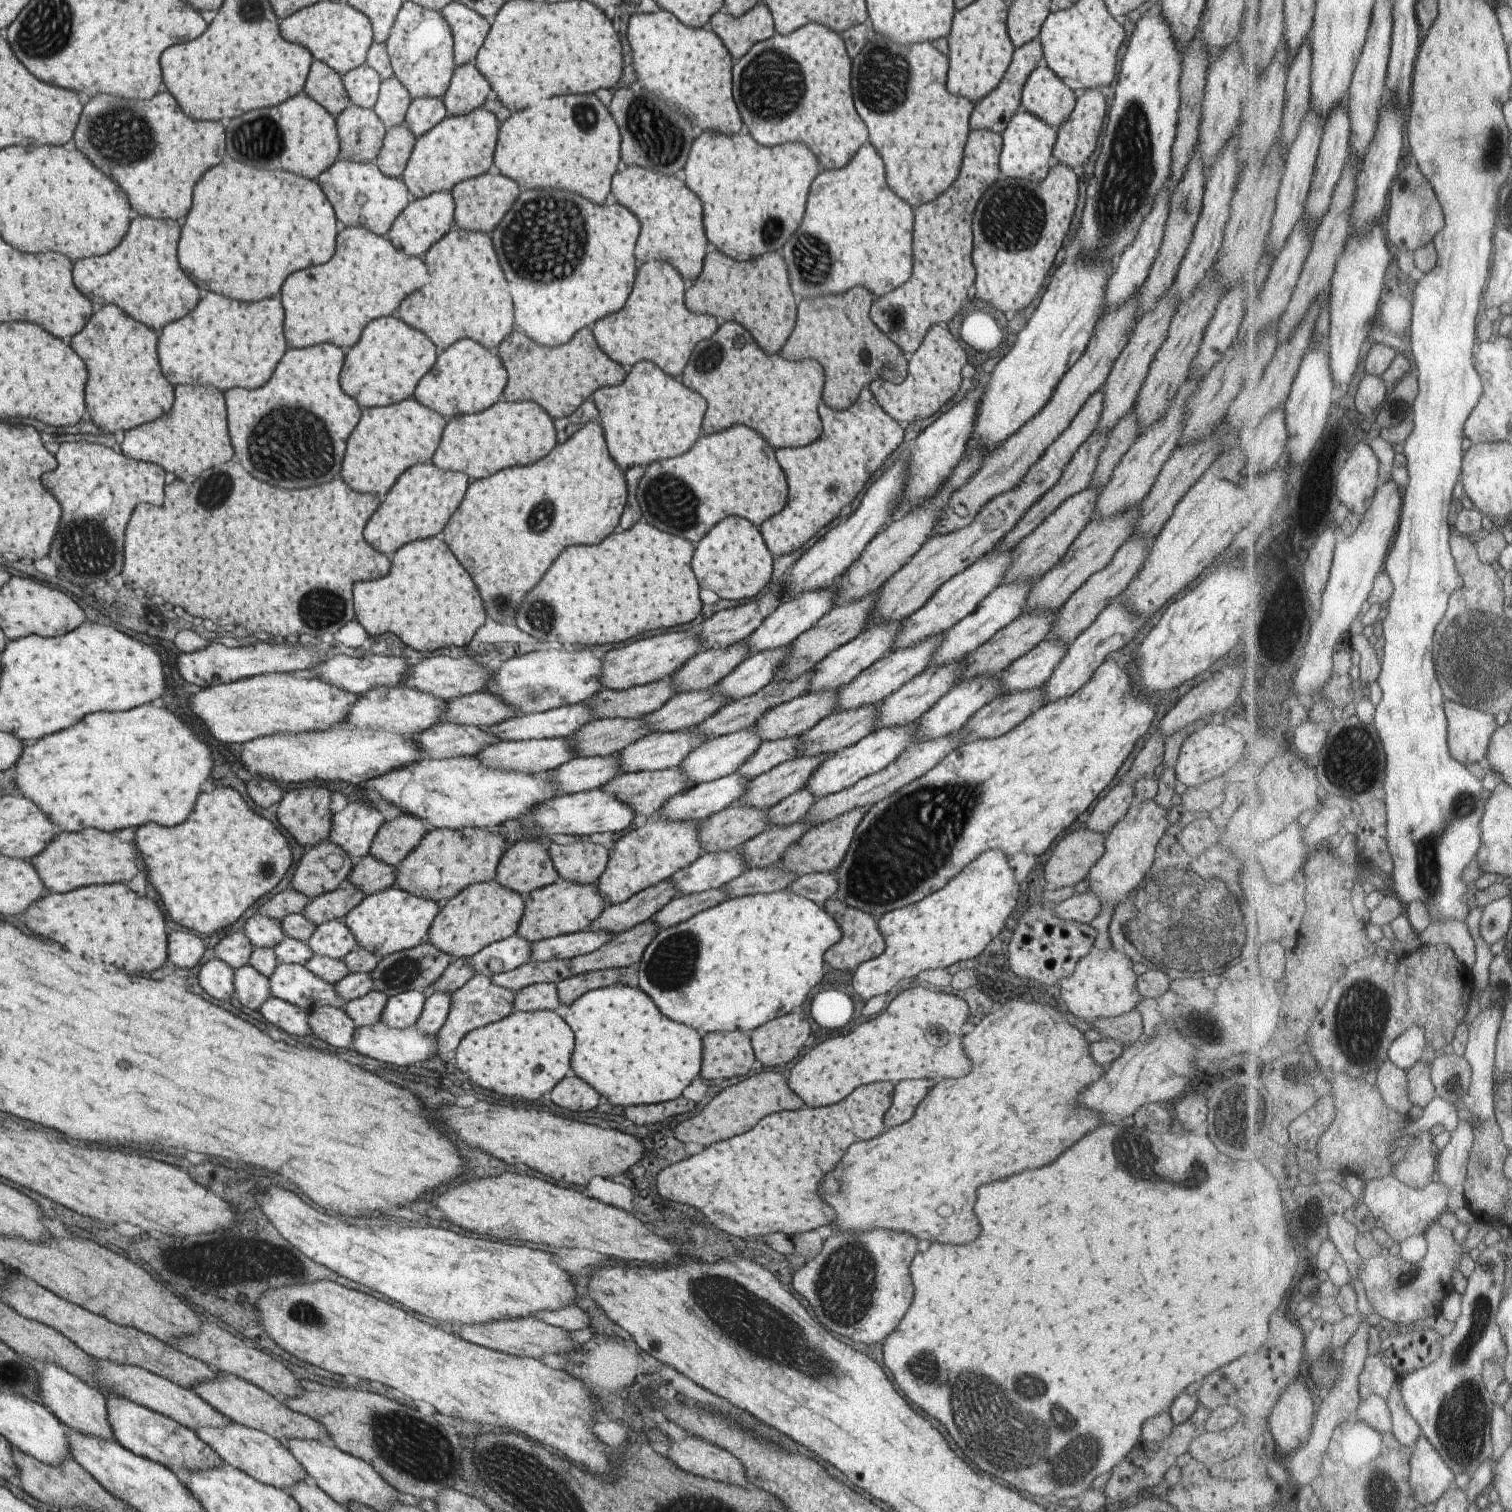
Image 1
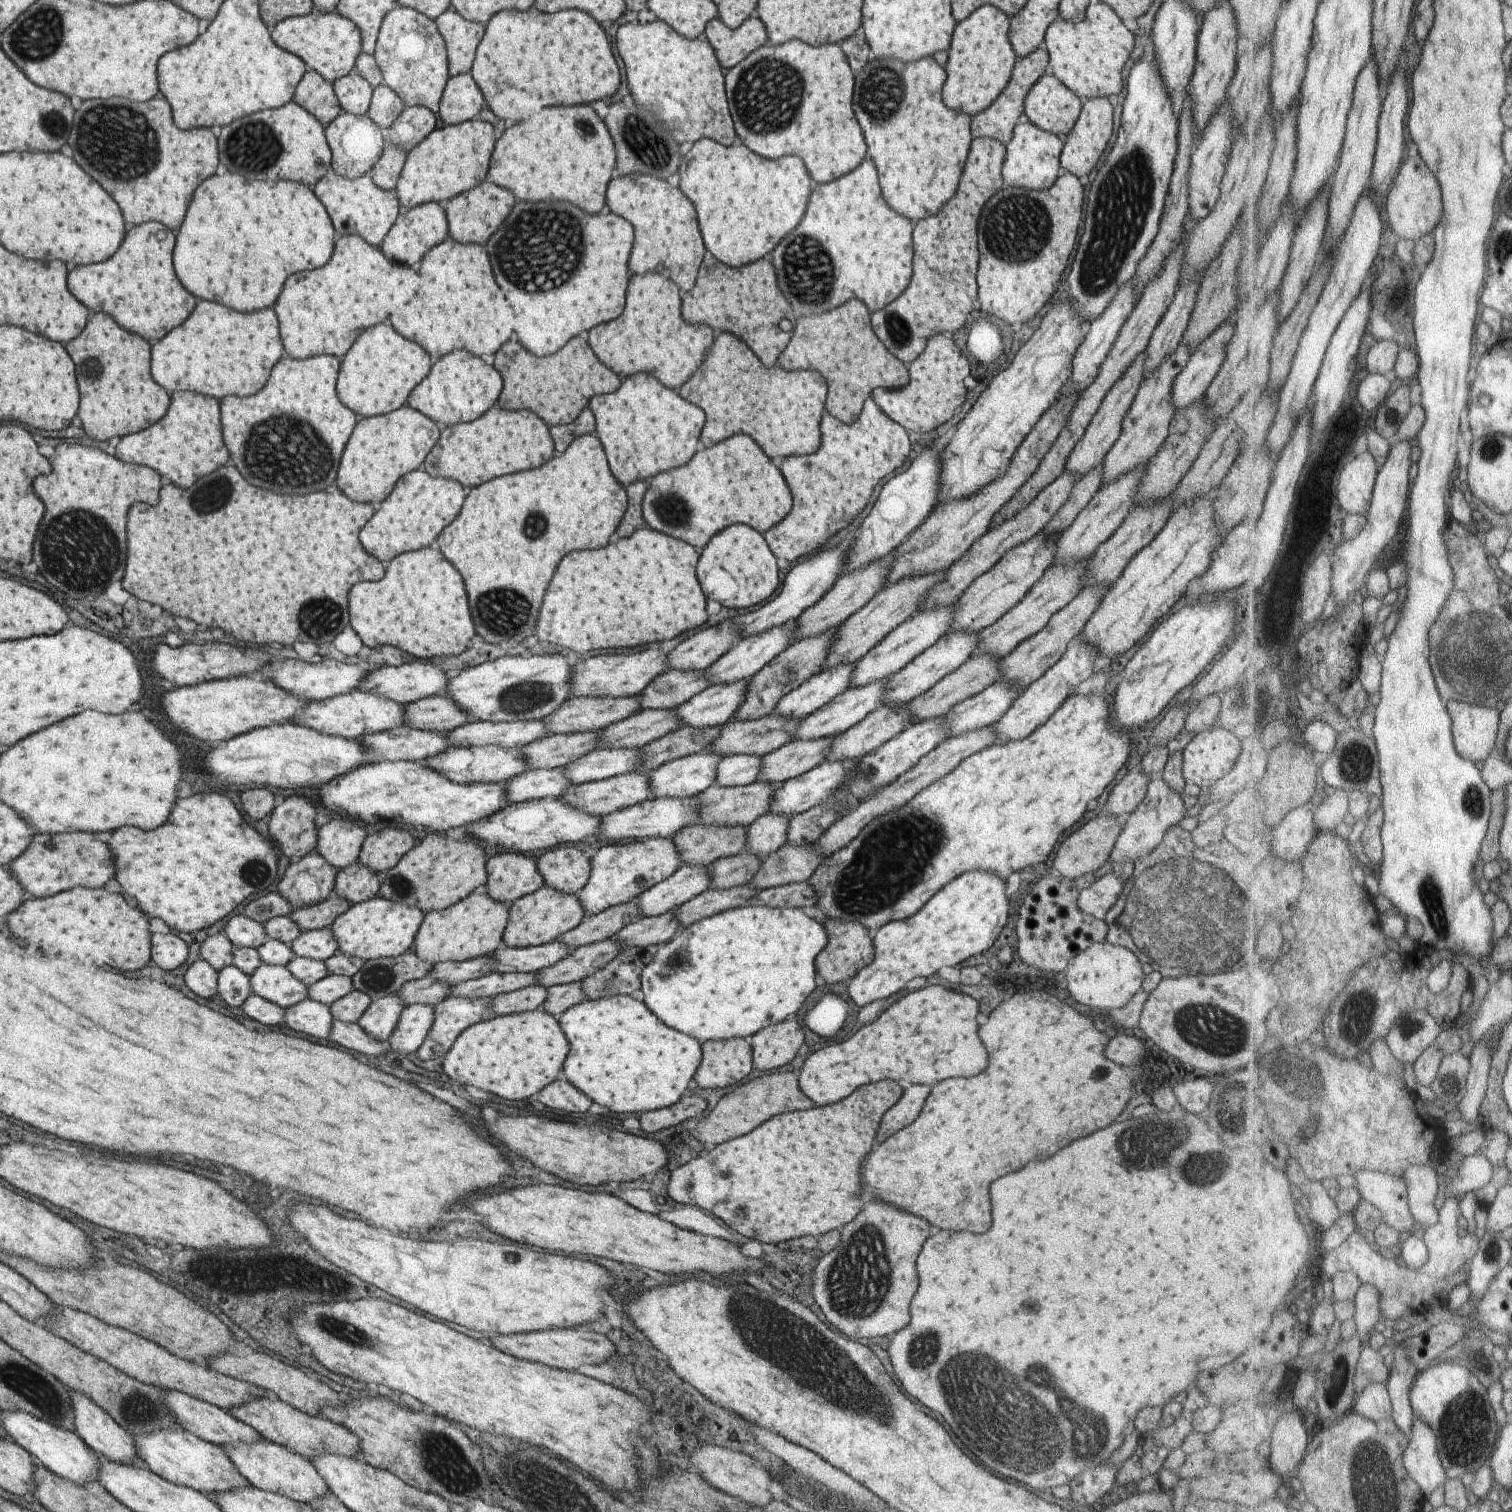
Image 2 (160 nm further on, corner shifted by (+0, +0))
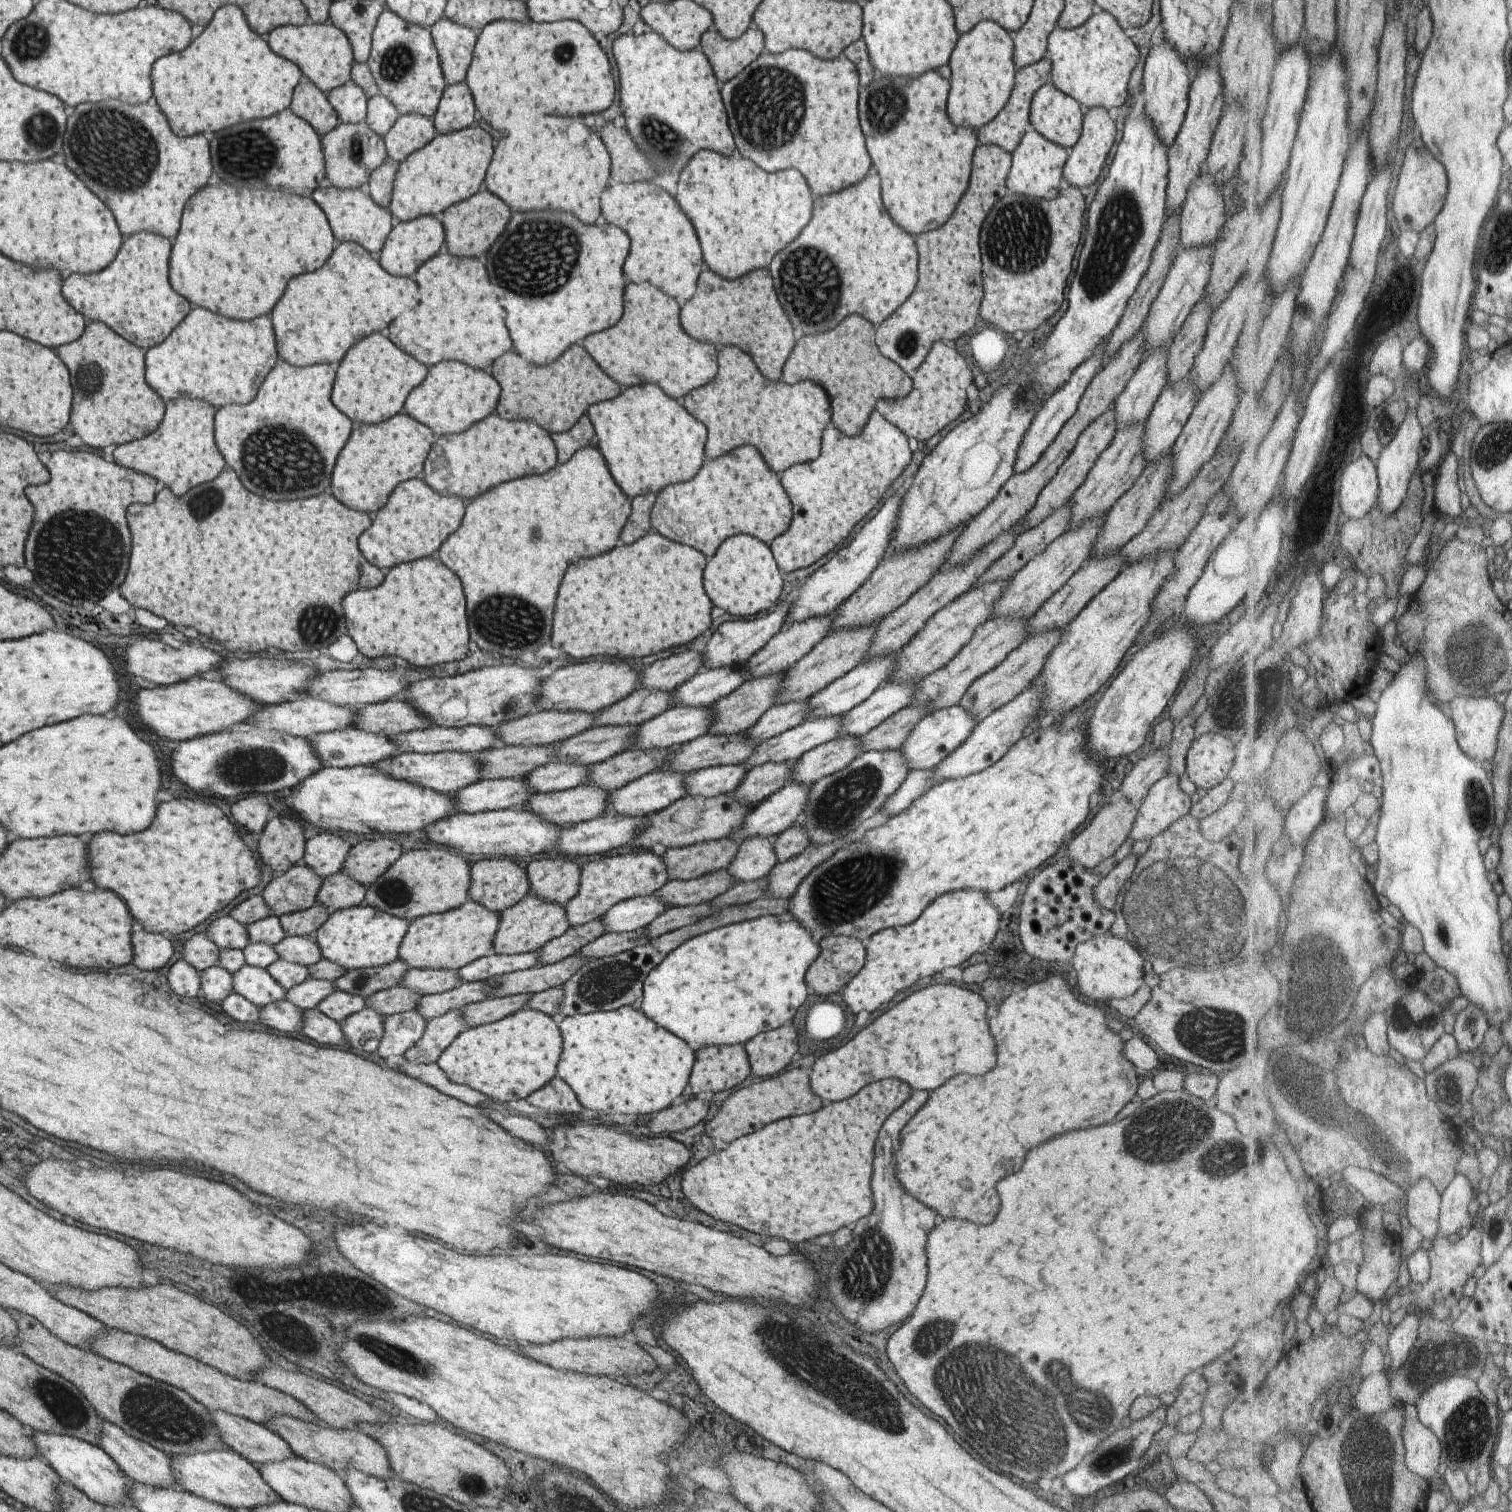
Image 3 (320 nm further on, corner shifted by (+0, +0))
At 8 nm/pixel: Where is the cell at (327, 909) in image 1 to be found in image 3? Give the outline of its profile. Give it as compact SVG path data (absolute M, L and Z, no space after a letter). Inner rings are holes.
M317 902L309 908L278 916L285 936L309 937L326 921L330 912Z

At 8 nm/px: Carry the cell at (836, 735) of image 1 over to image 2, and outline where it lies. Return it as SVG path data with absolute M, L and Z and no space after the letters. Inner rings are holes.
M833 737L793 741L764 754L755 782L778 786L787 779L799 776L824 760Z

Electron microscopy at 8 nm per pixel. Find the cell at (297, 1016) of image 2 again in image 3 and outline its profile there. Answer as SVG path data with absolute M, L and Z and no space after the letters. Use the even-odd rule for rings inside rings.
M285 999L258 1007L258 1021L283 1034L300 1034L302 1012Z

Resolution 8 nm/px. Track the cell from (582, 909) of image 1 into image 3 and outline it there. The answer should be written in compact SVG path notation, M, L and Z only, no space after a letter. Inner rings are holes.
M528 892L519 902L502 910L498 916L498 927L492 938L492 953L496 955L518 955L535 953L546 942L563 934L569 928L561 905L556 905Z

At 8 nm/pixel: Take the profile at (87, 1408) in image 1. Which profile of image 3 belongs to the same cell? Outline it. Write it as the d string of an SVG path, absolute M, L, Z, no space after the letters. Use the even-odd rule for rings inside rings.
M103 1420L100 1431L102 1436L97 1446L101 1447L132 1481L164 1489L175 1487L176 1478L172 1473L170 1455L152 1447L147 1442L128 1435L126 1431L121 1430L117 1425L111 1424L109 1421Z

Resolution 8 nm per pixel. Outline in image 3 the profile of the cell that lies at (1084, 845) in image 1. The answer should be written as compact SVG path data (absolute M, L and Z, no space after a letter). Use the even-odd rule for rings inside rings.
M1121 794L1105 801L1105 804L1097 810L1097 813L1089 820L1089 824L1067 843L1066 856L1071 857L1080 865L1093 869L1101 860L1114 854L1115 850L1127 838L1130 826L1138 813L1138 809L1133 808L1130 802Z

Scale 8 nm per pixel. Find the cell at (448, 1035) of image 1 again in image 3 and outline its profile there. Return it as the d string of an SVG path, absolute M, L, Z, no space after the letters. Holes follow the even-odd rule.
M460 1009L446 1012L426 1021L419 1040L402 1054L411 1062L435 1063L448 1044L465 1029Z

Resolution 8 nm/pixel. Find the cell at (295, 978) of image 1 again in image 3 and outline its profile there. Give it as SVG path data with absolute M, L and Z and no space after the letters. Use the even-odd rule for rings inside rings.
M243 964L231 975L233 993L254 1003L256 1007L280 1001L284 998L284 990L269 976L266 969Z

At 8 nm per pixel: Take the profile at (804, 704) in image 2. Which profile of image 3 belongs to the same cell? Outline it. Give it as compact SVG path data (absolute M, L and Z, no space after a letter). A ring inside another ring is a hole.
M791 701L784 705L769 707L758 721L741 734L751 742L761 741L781 734L791 727L801 724L804 720L805 701Z

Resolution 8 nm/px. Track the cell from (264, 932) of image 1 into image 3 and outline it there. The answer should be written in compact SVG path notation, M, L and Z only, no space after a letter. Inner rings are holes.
M229 915L211 921L203 933L219 949L242 949L249 944L244 925Z

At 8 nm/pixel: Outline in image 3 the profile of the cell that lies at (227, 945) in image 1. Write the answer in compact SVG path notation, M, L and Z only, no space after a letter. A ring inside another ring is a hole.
M203 933L192 935L180 950L182 959L198 972L216 964L219 948Z

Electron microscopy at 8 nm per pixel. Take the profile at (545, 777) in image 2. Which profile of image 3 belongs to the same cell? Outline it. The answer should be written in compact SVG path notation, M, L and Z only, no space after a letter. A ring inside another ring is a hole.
M521 779L477 780L450 793L459 813L478 813L517 808L533 793Z

